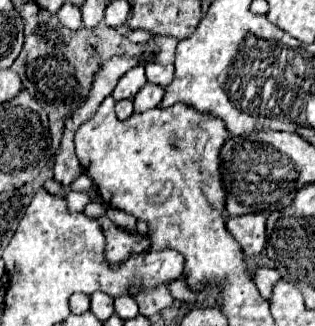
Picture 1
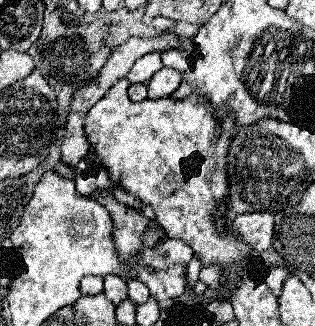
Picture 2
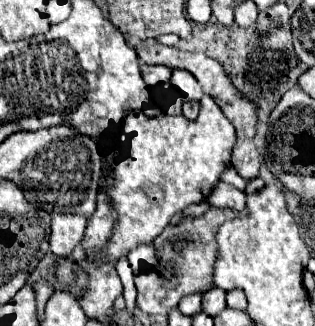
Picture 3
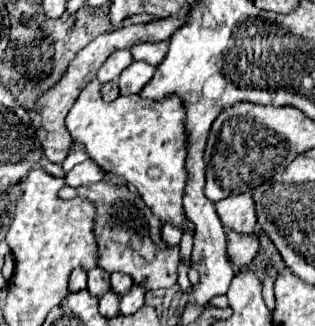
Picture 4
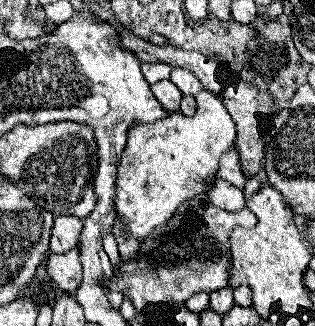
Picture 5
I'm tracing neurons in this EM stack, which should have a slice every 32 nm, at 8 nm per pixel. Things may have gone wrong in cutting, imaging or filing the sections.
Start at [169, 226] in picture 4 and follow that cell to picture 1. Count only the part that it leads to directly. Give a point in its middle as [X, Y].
[55, 252]

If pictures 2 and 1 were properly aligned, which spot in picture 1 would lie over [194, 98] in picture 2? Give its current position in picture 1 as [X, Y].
[177, 110]

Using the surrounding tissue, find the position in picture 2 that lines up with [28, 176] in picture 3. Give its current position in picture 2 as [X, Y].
[297, 173]

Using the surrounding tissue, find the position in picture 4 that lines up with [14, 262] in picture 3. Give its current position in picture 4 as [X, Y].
[292, 235]

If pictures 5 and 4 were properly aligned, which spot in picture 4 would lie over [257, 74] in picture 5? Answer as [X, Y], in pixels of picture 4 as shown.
[43, 71]

